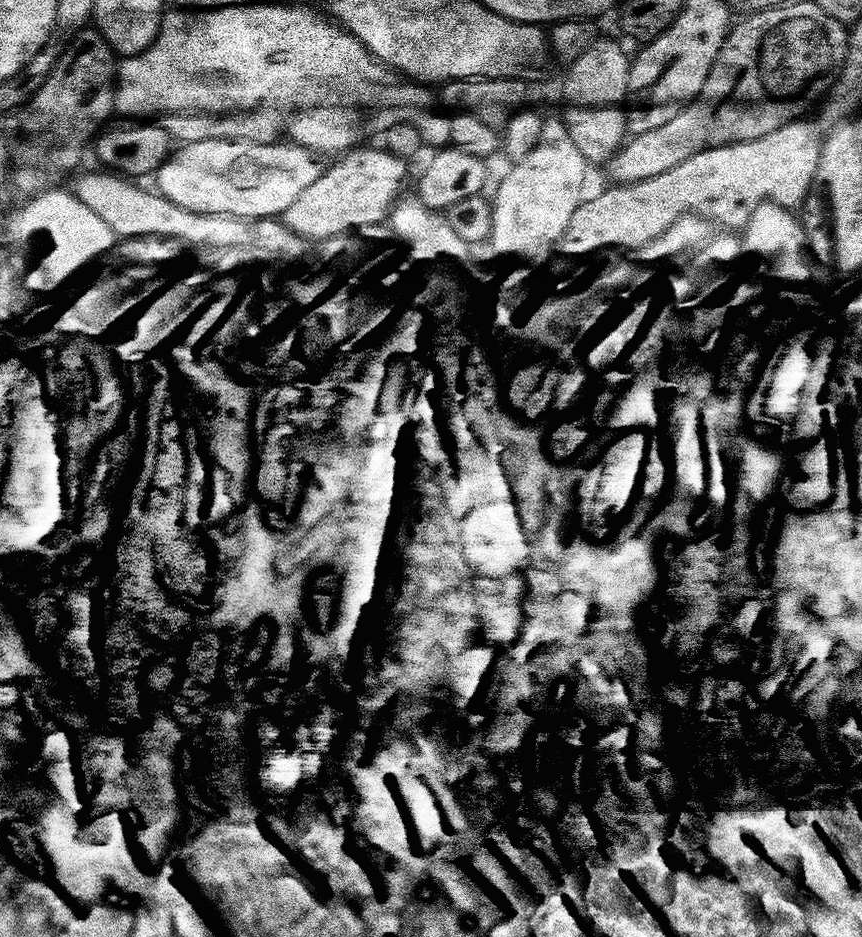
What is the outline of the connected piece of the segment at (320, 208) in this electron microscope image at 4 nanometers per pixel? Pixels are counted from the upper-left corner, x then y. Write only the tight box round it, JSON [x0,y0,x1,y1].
[286,147,409,232]

